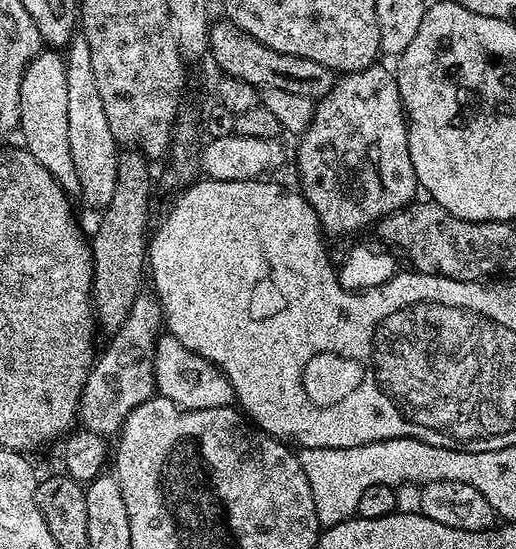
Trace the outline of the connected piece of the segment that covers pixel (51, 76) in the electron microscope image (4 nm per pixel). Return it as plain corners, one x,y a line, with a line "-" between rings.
42,49
27,65
27,69
23,73
19,95
19,117
21,118
19,136
21,135
22,141
20,140
20,142
23,144
24,150
29,151
31,157
35,157
35,161
39,161
39,165
43,165
43,169
47,169
47,173
51,173
51,177
55,177
55,181
64,189
66,195
70,197
80,196
81,186
79,185
79,177
75,174
75,161
71,161
71,141
67,137
67,69
65,68
65,56
60,50

